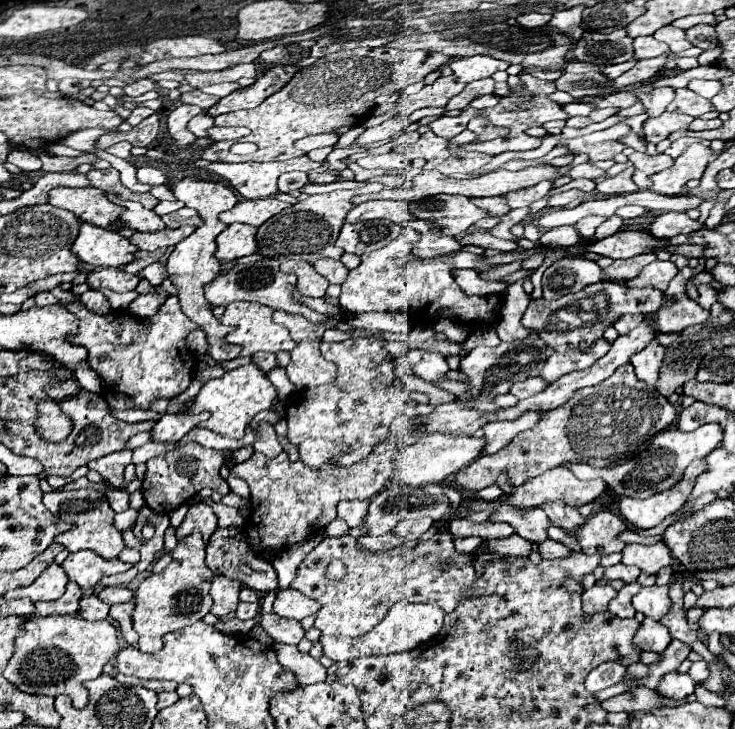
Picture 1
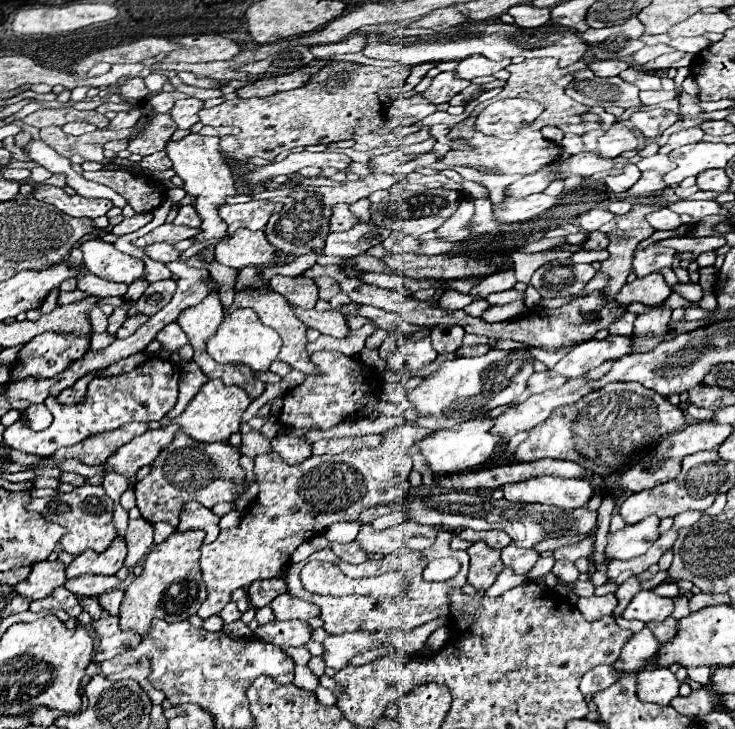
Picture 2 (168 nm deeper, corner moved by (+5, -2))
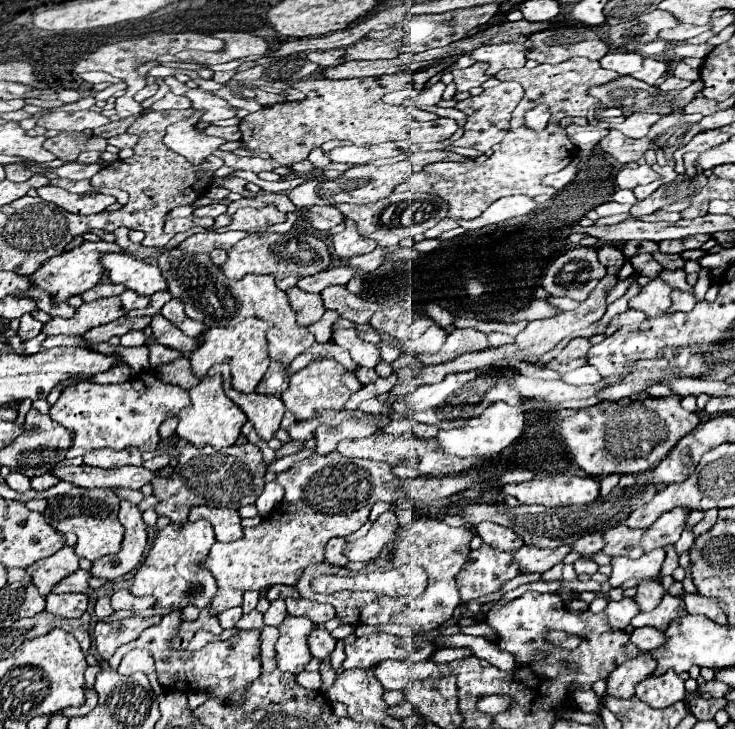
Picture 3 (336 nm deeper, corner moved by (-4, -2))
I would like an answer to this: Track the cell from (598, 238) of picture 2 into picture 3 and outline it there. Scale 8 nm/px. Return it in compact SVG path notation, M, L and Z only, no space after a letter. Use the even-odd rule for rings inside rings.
M603 244L599 248L599 258L601 258L601 264L607 268L607 274L611 274L611 276L617 276L621 266L627 262L623 252L611 244Z

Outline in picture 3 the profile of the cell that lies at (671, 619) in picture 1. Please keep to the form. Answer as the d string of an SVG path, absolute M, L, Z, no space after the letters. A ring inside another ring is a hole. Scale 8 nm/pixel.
M637 628L637 630L631 632L629 640L639 648L639 652L647 652L647 650L653 650L659 644L663 644L665 634L655 630L655 628Z

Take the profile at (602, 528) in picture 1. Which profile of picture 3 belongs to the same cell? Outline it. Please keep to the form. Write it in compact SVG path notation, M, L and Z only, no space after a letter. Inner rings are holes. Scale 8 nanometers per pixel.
M673 508L673 512L665 512L643 536L641 546L645 552L651 552L655 548L665 548L669 544L675 544L685 530L685 522L689 516L689 508Z

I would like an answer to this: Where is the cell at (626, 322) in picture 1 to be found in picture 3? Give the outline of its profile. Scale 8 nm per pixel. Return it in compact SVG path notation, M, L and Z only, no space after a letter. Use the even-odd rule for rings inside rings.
M628 309L627 311L616 315L610 322L610 325L625 326L631 324L637 324L637 322L643 322L647 316L641 311Z

